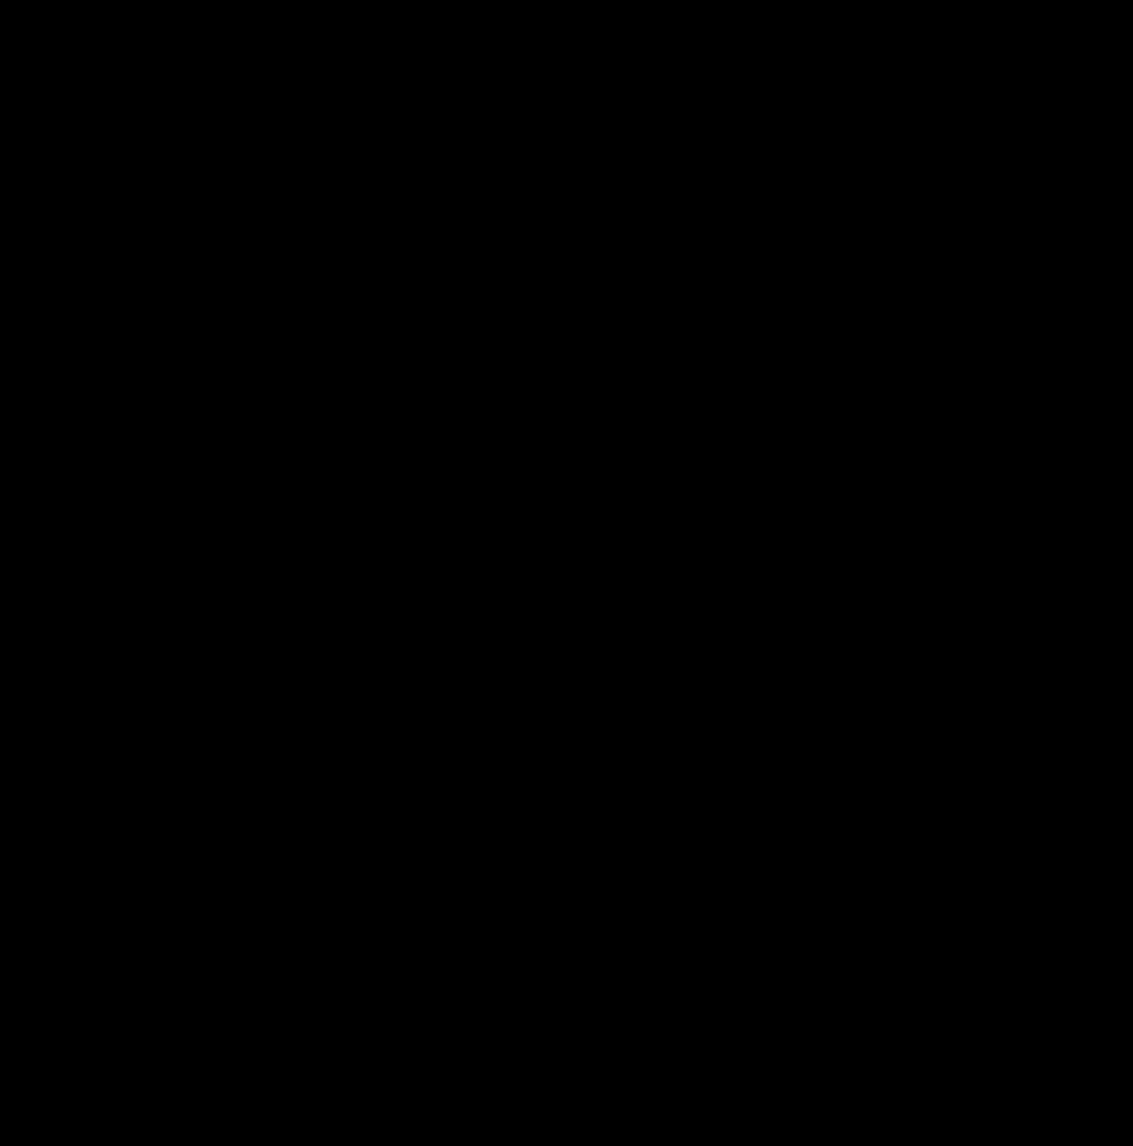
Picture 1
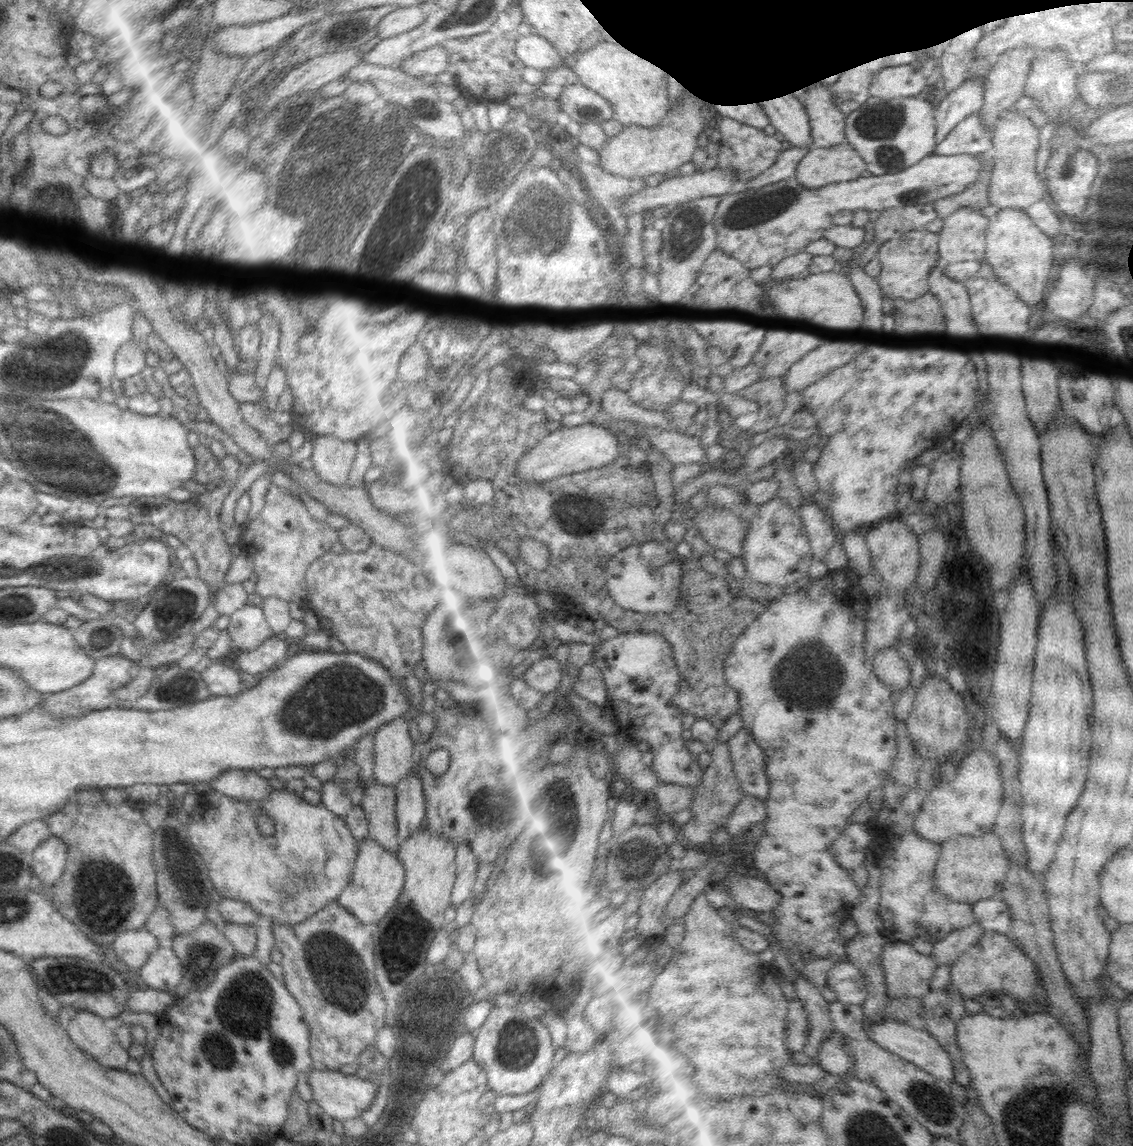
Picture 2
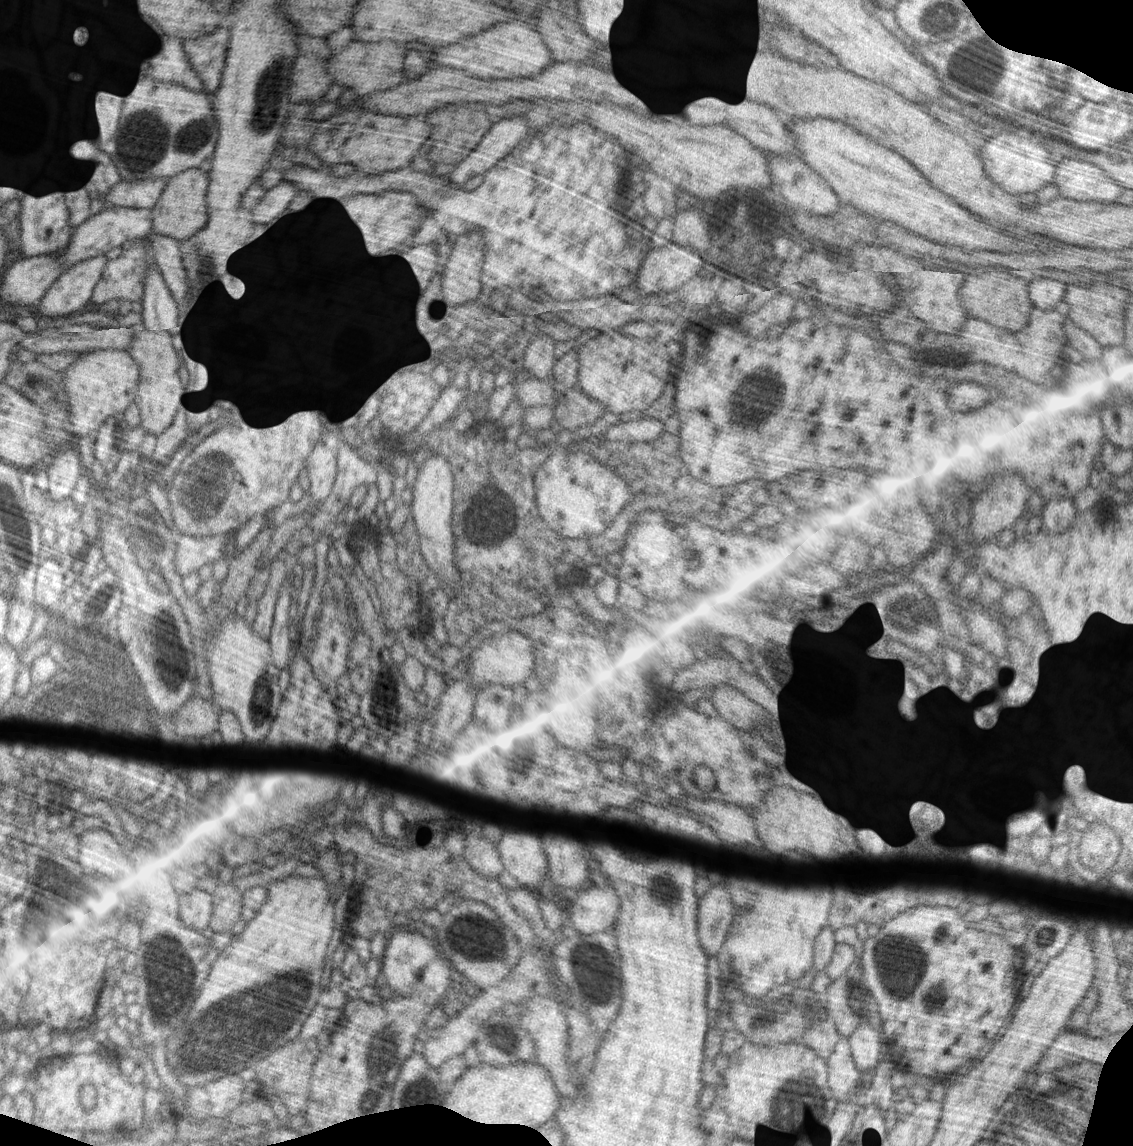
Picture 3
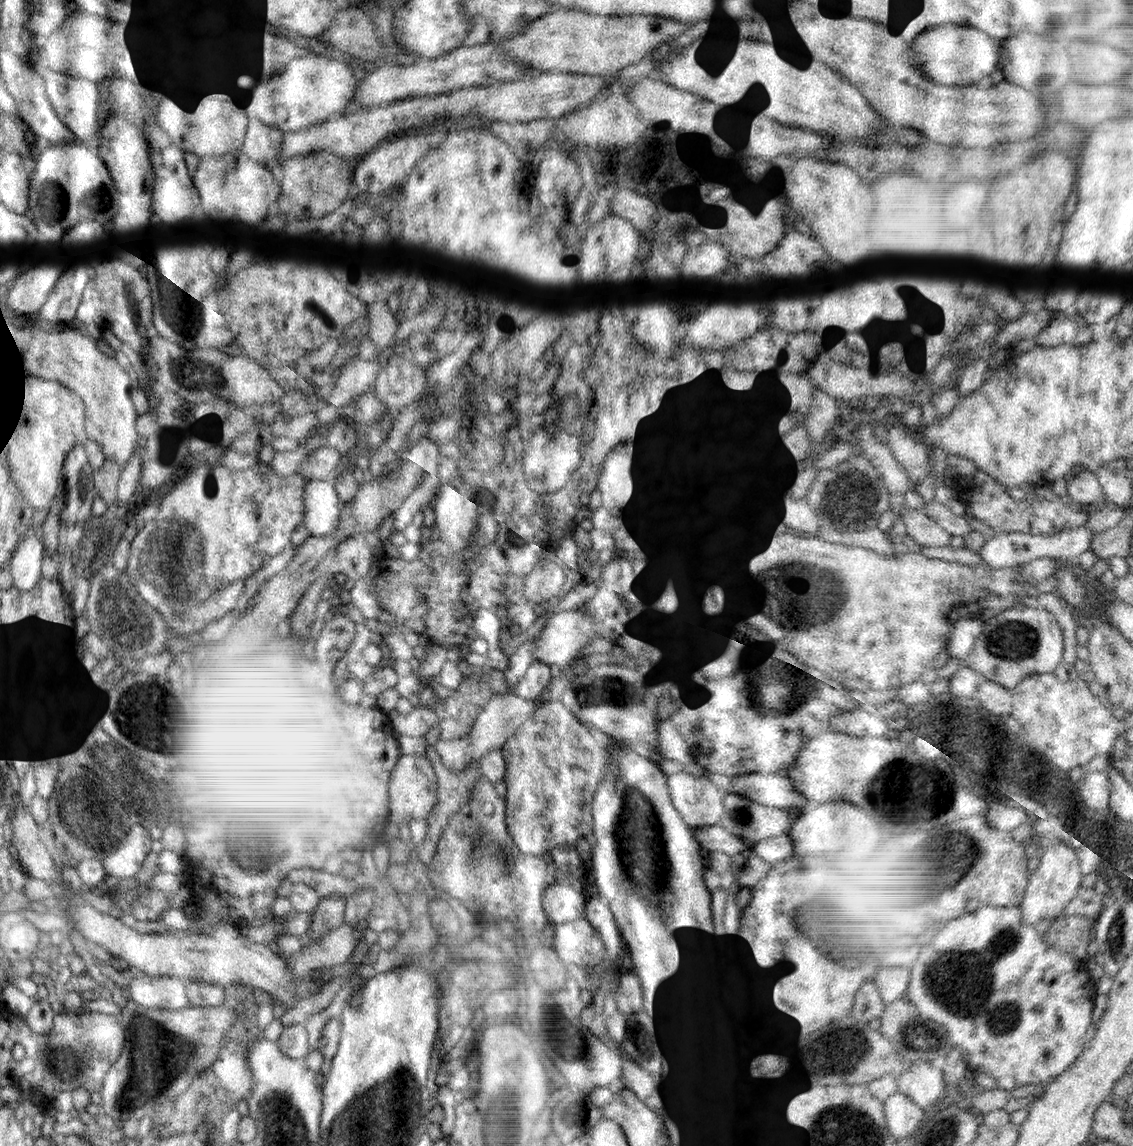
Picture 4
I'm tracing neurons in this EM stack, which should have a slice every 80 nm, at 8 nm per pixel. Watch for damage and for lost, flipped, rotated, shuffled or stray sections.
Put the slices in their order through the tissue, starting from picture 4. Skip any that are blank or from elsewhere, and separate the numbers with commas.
4, 2, 3

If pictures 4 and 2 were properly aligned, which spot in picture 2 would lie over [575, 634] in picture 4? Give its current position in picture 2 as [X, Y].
[495, 597]

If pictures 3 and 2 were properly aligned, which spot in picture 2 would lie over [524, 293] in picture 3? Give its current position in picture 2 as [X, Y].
[805, 436]

